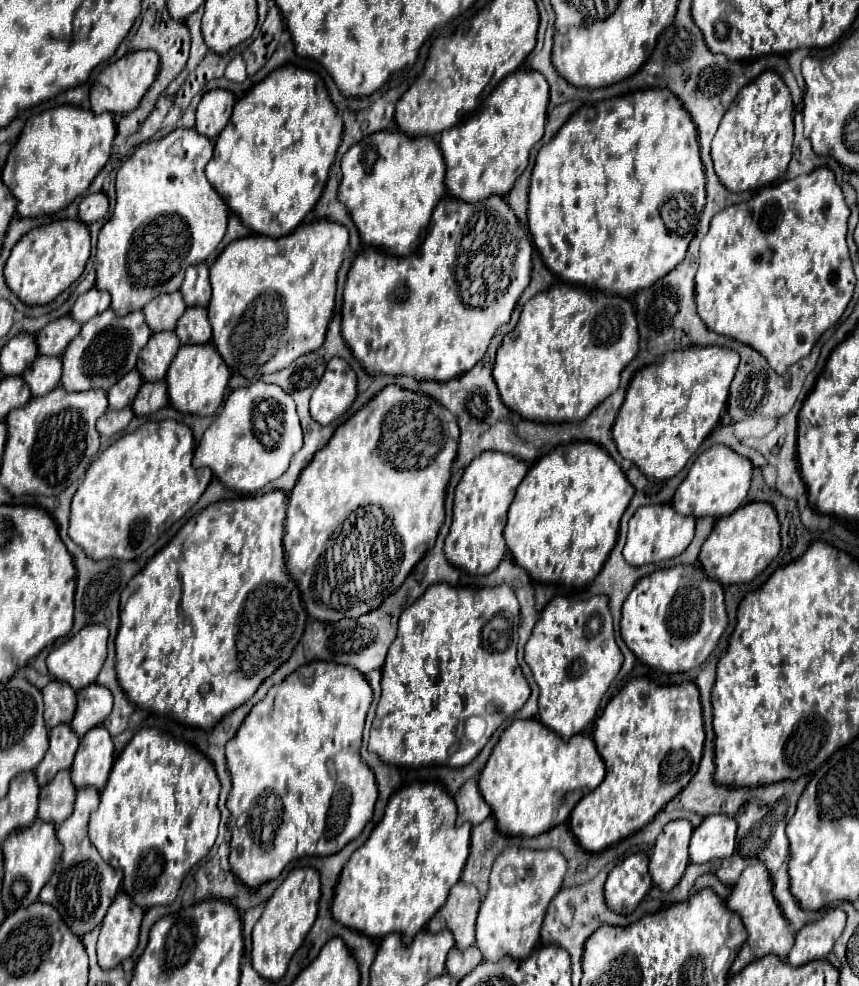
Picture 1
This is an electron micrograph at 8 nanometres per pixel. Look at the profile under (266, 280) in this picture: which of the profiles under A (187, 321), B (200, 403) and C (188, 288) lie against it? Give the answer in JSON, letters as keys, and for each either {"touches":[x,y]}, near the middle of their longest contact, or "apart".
{"A":{"touches":[210,323]},"B":{"touches":[220,356]},"C":{"touches":[210,284]}}

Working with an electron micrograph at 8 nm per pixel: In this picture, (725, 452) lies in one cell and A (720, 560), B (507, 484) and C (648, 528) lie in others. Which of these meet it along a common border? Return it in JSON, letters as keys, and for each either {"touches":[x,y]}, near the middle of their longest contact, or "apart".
{"A":{"touches":[730,513]},"B":"apart","C":{"touches":[679,513]}}

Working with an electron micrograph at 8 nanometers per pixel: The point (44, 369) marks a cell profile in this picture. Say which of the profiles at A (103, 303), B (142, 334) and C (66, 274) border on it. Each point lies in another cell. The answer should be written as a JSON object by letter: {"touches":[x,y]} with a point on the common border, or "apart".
{"A":"apart","B":{"touches":[61,370]},"C":"apart"}

